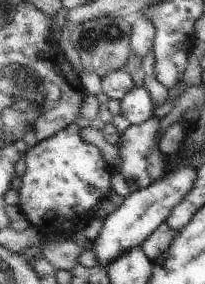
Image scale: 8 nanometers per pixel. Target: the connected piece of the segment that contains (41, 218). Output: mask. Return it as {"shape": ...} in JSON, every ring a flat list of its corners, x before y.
{"shape":[[80,116,56,135,31,147,24,156,26,170,21,177,22,186,17,190,17,205,23,217,44,234,73,233,84,229,94,219,100,202,112,192,112,167,104,159,101,149,86,143,81,136,86,126,101,130,104,123,99,118,89,121]]}

